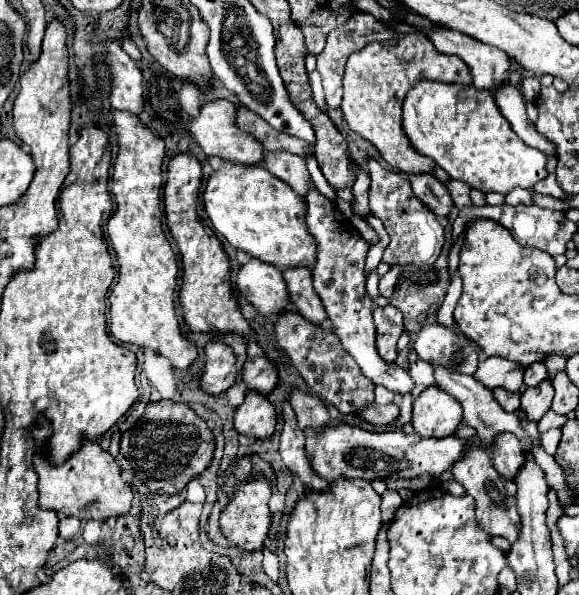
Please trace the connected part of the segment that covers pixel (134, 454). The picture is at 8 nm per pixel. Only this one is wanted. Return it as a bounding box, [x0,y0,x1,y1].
[120,401,214,493]

